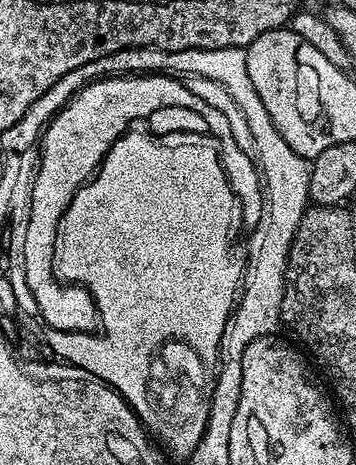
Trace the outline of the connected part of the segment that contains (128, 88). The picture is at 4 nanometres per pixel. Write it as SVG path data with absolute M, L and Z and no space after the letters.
M122 74L85 85L45 127L39 141L41 161L36 161L29 189L27 238L23 238L23 288L28 296L35 298L40 316L52 328L83 332L93 327L93 295L80 286L63 286L53 271L53 251L59 218L63 218L71 198L75 198L78 190L96 172L102 158L109 153L109 147L125 135L130 125L137 122L140 113L149 112L162 104L184 104L206 114L206 120L212 121L215 129L221 164L225 168L229 185L235 190L241 203L242 225L252 230L263 214L265 193L254 157L243 153L238 147L227 116L215 106L208 105L191 94L180 79L169 74Z

